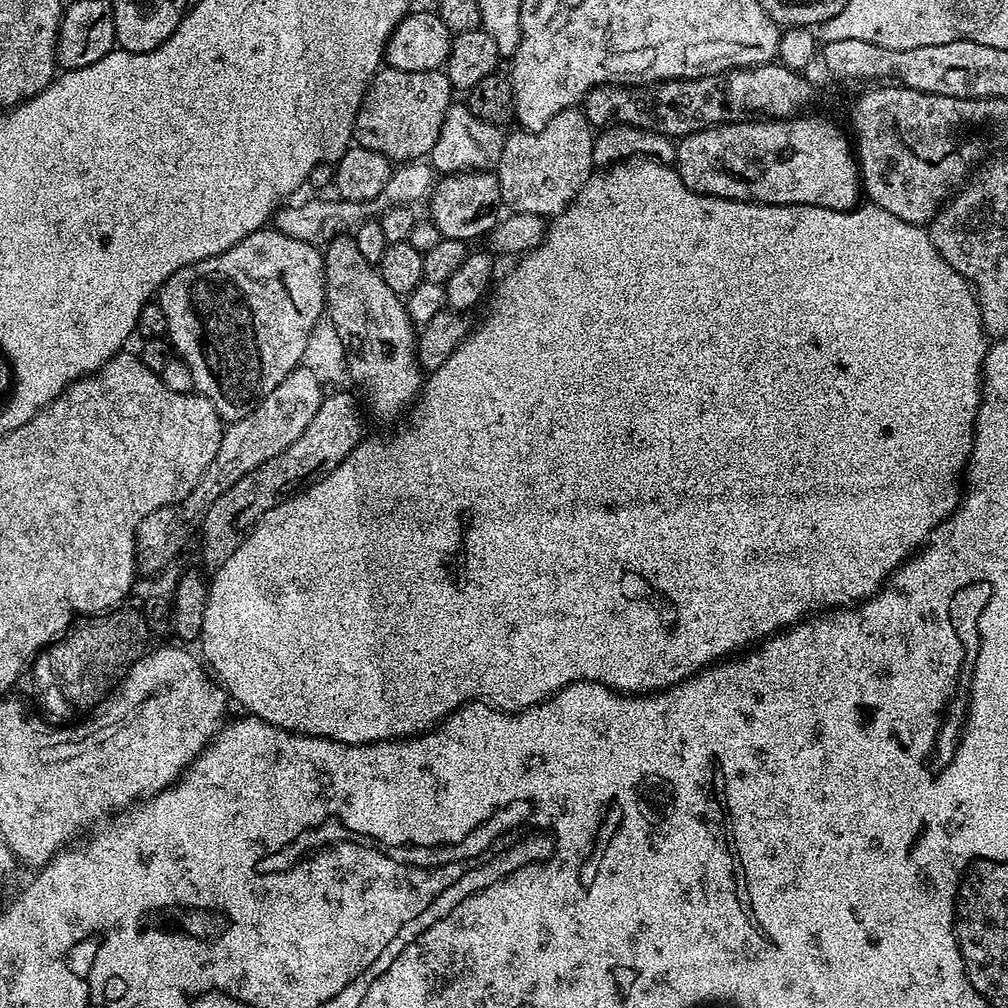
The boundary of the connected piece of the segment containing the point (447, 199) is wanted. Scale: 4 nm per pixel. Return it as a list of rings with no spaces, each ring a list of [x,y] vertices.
[[[492,170],[454,172],[435,181],[432,195],[430,197],[430,205],[431,204],[432,212],[430,212],[430,218],[438,226],[441,237],[450,240],[472,242],[472,239],[474,239],[475,236],[480,236],[480,238],[487,237],[488,233],[491,232],[498,223],[498,215],[496,216],[496,211],[501,211],[502,208],[500,183],[498,182],[495,171]]]

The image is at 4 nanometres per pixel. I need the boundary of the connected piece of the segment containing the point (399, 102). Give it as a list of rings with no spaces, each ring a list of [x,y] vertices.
[[[381,67],[368,84],[356,125],[352,128],[355,143],[366,150],[378,150],[393,162],[420,162],[434,150],[442,122],[454,103],[454,89],[447,71],[411,72]]]

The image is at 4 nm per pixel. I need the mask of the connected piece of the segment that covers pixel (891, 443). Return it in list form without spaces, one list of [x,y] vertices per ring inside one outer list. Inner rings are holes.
[[[633,158],[633,159],[628,159],[628,160],[625,160],[625,161],[623,161],[623,162],[621,162],[621,163],[615,163],[615,164],[613,164],[613,165],[612,165],[612,166],[611,166],[611,167],[605,167],[605,168],[604,168],[604,169],[603,169],[603,170],[600,170],[600,171],[597,171],[597,172],[596,172],[596,173],[595,173],[595,174],[593,174],[593,175],[592,175],[592,177],[590,177],[590,178],[589,178],[589,180],[587,180],[587,182],[585,182],[585,183],[584,183],[584,189],[582,189],[582,190],[581,190],[581,191],[580,191],[580,192],[579,192],[579,193],[578,193],[578,195],[576,195],[576,196],[575,196],[575,197],[574,197],[574,199],[573,199],[573,200],[572,200],[572,203],[571,203],[571,204],[569,204],[569,205],[568,205],[568,208],[567,208],[567,209],[566,209],[566,210],[562,210],[562,211],[561,211],[561,212],[559,212],[559,214],[558,214],[558,215],[556,215],[556,216],[553,216],[553,217],[551,217],[551,220],[550,220],[550,223],[549,223],[549,225],[548,225],[548,235],[547,235],[547,236],[545,236],[545,238],[544,238],[544,240],[543,240],[543,241],[542,241],[542,243],[541,243],[541,244],[539,244],[539,246],[537,246],[537,247],[536,247],[536,249],[535,249],[535,250],[534,250],[534,251],[532,251],[532,252],[525,252],[525,253],[523,253],[523,255],[521,255],[521,256],[520,256],[520,257],[519,257],[519,259],[517,259],[517,260],[516,260],[516,261],[515,261],[515,264],[516,264],[516,269],[514,269],[514,270],[513,270],[513,272],[512,272],[512,273],[510,273],[510,274],[509,274],[509,276],[504,276],[504,277],[502,277],[502,278],[501,278],[501,280],[500,280],[500,277],[499,277],[499,280],[498,280],[498,283],[497,283],[497,284],[496,284],[496,285],[495,285],[495,287],[493,287],[493,288],[492,288],[492,289],[491,289],[491,292],[490,292],[490,295],[489,295],[489,296],[488,296],[488,297],[487,297],[487,300],[486,300],[486,305],[487,305],[487,304],[488,304],[488,313],[486,313],[486,314],[485,314],[485,316],[484,316],[484,321],[482,321],[482,322],[481,322],[481,324],[480,324],[480,325],[478,325],[478,326],[477,326],[477,328],[476,328],[476,325],[475,325],[475,327],[473,327],[473,328],[472,328],[472,329],[471,329],[471,331],[469,331],[469,334],[468,334],[468,336],[467,336],[467,338],[466,338],[466,339],[465,339],[465,340],[463,340],[463,341],[462,341],[462,342],[461,342],[461,344],[460,344],[460,345],[459,345],[459,346],[458,346],[458,350],[454,350],[454,354],[450,354],[450,358],[446,358],[446,362],[442,362],[442,366],[438,366],[438,367],[437,367],[437,368],[436,368],[436,369],[435,369],[435,370],[433,370],[433,372],[430,372],[430,373],[427,373],[427,376],[426,376],[426,379],[425,379],[425,380],[424,380],[424,381],[423,381],[423,384],[422,384],[422,387],[421,387],[421,389],[420,389],[420,395],[419,395],[419,396],[417,396],[417,397],[416,397],[416,399],[415,399],[415,401],[414,401],[414,403],[413,403],[413,404],[412,404],[412,405],[411,405],[411,408],[410,408],[410,411],[409,411],[409,412],[408,412],[408,413],[407,413],[407,416],[408,416],[408,415],[409,415],[409,416],[408,416],[408,428],[400,428],[400,429],[398,429],[398,430],[397,430],[397,432],[392,432],[392,433],[390,433],[390,434],[389,434],[389,436],[372,436],[372,437],[370,437],[370,438],[369,438],[369,440],[368,440],[368,437],[367,437],[367,438],[364,438],[364,439],[361,439],[361,441],[360,441],[360,443],[359,443],[359,444],[357,444],[357,446],[356,446],[356,449],[355,449],[355,450],[354,450],[354,451],[352,451],[352,452],[351,452],[351,453],[350,453],[350,455],[349,455],[349,456],[347,456],[347,457],[346,457],[346,459],[344,459],[344,460],[343,460],[343,462],[341,462],[341,464],[340,464],[340,465],[339,465],[339,466],[337,466],[337,468],[336,468],[336,469],[335,469],[335,470],[334,470],[334,471],[333,471],[333,472],[327,472],[327,473],[326,473],[326,475],[325,475],[325,476],[321,476],[321,477],[320,477],[320,479],[319,479],[319,480],[317,480],[317,481],[315,481],[315,482],[312,482],[312,483],[309,483],[309,484],[308,484],[308,485],[307,485],[307,487],[305,487],[305,488],[304,488],[304,489],[303,489],[303,490],[301,490],[301,491],[299,491],[299,492],[297,492],[297,493],[296,493],[296,495],[294,495],[294,496],[291,496],[291,497],[290,497],[290,499],[289,499],[289,500],[284,500],[284,501],[283,501],[283,502],[282,502],[282,503],[281,503],[281,504],[279,504],[279,505],[278,505],[278,506],[274,506],[274,510],[266,510],[266,514],[265,514],[265,515],[264,515],[264,517],[263,517],[263,518],[261,518],[261,519],[260,519],[260,521],[258,521],[258,523],[257,523],[257,524],[255,524],[255,526],[254,526],[254,527],[252,527],[252,530],[251,530],[251,532],[249,532],[249,533],[248,533],[248,536],[247,536],[247,538],[246,538],[246,539],[244,539],[244,541],[243,541],[243,542],[242,542],[242,546],[238,546],[238,550],[234,550],[234,554],[230,554],[230,558],[226,558],[226,562],[222,562],[222,566],[221,566],[221,567],[220,567],[220,568],[218,568],[218,569],[215,569],[215,571],[213,571],[213,572],[212,572],[212,573],[211,573],[211,576],[212,576],[212,580],[211,580],[211,576],[210,576],[210,583],[209,583],[209,584],[208,584],[208,597],[207,597],[207,598],[206,598],[206,610],[205,610],[205,611],[204,611],[204,617],[203,617],[203,618],[202,618],[202,630],[201,630],[201,631],[200,631],[200,638],[199,638],[199,641],[198,641],[198,647],[200,647],[200,648],[201,648],[201,650],[202,650],[202,651],[204,651],[204,656],[205,656],[205,657],[204,657],[204,656],[203,656],[203,659],[204,659],[204,660],[205,660],[205,661],[206,661],[206,664],[207,664],[207,667],[208,667],[208,668],[209,668],[209,669],[211,669],[211,671],[212,671],[212,672],[213,672],[213,673],[214,673],[214,676],[215,676],[215,679],[216,679],[216,680],[217,680],[217,681],[219,681],[219,683],[220,683],[220,684],[221,684],[221,685],[222,685],[222,687],[223,687],[223,689],[224,689],[224,691],[225,691],[225,692],[227,692],[227,693],[228,693],[228,695],[229,695],[229,697],[231,697],[231,699],[232,699],[232,700],[233,700],[233,701],[235,701],[235,703],[236,703],[236,700],[237,700],[237,702],[238,702],[238,703],[240,703],[240,704],[241,704],[241,706],[242,706],[242,707],[244,707],[244,708],[241,708],[241,709],[243,709],[243,711],[244,711],[244,712],[245,712],[245,713],[247,713],[247,715],[250,715],[250,716],[257,716],[257,717],[258,717],[258,719],[259,719],[259,720],[264,720],[264,721],[266,721],[266,723],[268,723],[268,724],[269,724],[269,725],[270,725],[270,726],[278,726],[278,727],[279,727],[279,728],[281,728],[281,729],[282,729],[282,730],[286,730],[286,731],[287,731],[287,732],[295,732],[295,733],[297,733],[297,734],[303,734],[303,735],[306,735],[306,736],[321,736],[321,737],[322,737],[322,738],[326,738],[326,739],[327,739],[327,740],[337,740],[337,741],[338,741],[338,742],[342,742],[342,743],[343,743],[343,744],[377,744],[377,743],[378,743],[378,742],[379,742],[379,740],[403,740],[403,739],[405,739],[405,738],[407,738],[407,737],[410,737],[410,736],[419,736],[419,735],[420,735],[420,733],[421,733],[421,732],[431,732],[431,731],[432,731],[432,729],[433,729],[433,727],[434,727],[434,726],[435,726],[435,725],[437,725],[437,724],[439,724],[439,723],[441,723],[441,722],[443,722],[443,721],[445,721],[445,720],[447,720],[447,719],[448,719],[448,715],[449,715],[449,714],[450,714],[450,713],[451,713],[451,712],[454,712],[454,711],[456,711],[456,709],[458,709],[458,708],[461,708],[461,707],[462,707],[462,706],[463,706],[463,704],[467,704],[467,703],[469,703],[469,702],[483,702],[483,703],[485,703],[485,704],[491,704],[491,705],[492,705],[492,707],[493,707],[493,708],[498,708],[498,709],[500,709],[500,711],[501,711],[501,712],[510,712],[510,713],[513,713],[513,712],[520,712],[520,711],[521,711],[521,710],[523,710],[523,709],[524,709],[524,708],[532,708],[532,707],[533,707],[533,706],[535,706],[535,705],[536,705],[536,704],[541,704],[541,702],[543,702],[543,700],[549,700],[549,699],[550,699],[550,697],[552,697],[552,695],[554,695],[554,693],[555,693],[555,692],[561,692],[561,690],[562,690],[562,689],[563,689],[563,688],[565,688],[565,686],[566,686],[566,685],[568,685],[568,684],[576,684],[576,683],[578,683],[578,682],[579,682],[579,681],[580,681],[580,680],[593,680],[593,681],[594,681],[594,682],[598,682],[598,683],[599,683],[599,684],[604,684],[604,685],[605,685],[605,686],[607,686],[607,688],[613,688],[613,689],[614,689],[614,691],[616,691],[616,692],[622,692],[622,693],[625,693],[625,694],[652,694],[652,693],[655,693],[655,692],[656,692],[656,691],[657,691],[657,690],[663,690],[663,689],[665,689],[665,688],[672,688],[672,687],[674,687],[674,686],[675,686],[675,685],[676,685],[676,684],[681,684],[681,682],[683,682],[683,681],[684,681],[684,680],[685,680],[685,679],[686,679],[686,678],[690,678],[690,677],[691,677],[691,676],[692,676],[692,675],[694,675],[694,674],[695,674],[695,673],[696,673],[696,672],[701,672],[701,671],[702,671],[702,670],[703,670],[703,669],[704,669],[704,668],[711,668],[711,667],[712,667],[712,665],[713,665],[713,664],[715,664],[715,663],[717,663],[717,662],[719,662],[719,661],[721,661],[721,660],[723,660],[723,659],[725,659],[725,658],[728,658],[728,657],[731,657],[731,656],[732,656],[732,655],[733,655],[733,654],[736,654],[736,653],[739,653],[739,652],[740,652],[740,651],[741,651],[741,650],[744,650],[744,649],[747,649],[747,648],[748,648],[748,647],[749,647],[749,646],[752,646],[752,645],[755,645],[755,644],[756,644],[756,643],[757,643],[757,642],[759,642],[759,641],[761,641],[761,640],[763,640],[763,639],[765,639],[765,638],[771,638],[771,637],[773,637],[773,636],[775,636],[775,635],[776,635],[776,633],[778,633],[778,632],[782,632],[782,631],[784,631],[784,629],[785,629],[785,628],[791,628],[791,627],[792,627],[792,625],[794,625],[794,624],[798,624],[798,623],[800,623],[800,621],[801,621],[801,620],[803,620],[803,619],[805,619],[805,617],[807,617],[807,616],[808,616],[808,615],[809,615],[809,614],[820,614],[820,613],[823,613],[823,612],[824,612],[824,611],[825,611],[825,610],[835,610],[835,609],[837,609],[837,608],[847,608],[847,607],[849,607],[849,606],[856,606],[856,605],[859,605],[859,604],[860,604],[860,603],[861,603],[861,602],[863,602],[863,601],[865,601],[865,600],[869,600],[869,599],[870,599],[870,598],[871,598],[871,596],[875,596],[875,595],[876,595],[876,593],[877,593],[877,592],[879,592],[879,591],[880,591],[880,589],[881,589],[881,588],[883,588],[883,587],[884,587],[884,585],[885,585],[885,583],[886,583],[886,581],[887,581],[887,579],[888,579],[888,577],[889,577],[889,576],[891,576],[891,575],[892,575],[892,573],[893,573],[893,572],[895,572],[895,571],[896,571],[896,569],[897,569],[897,568],[899,568],[899,567],[900,567],[900,565],[901,565],[901,564],[903,564],[903,563],[904,563],[904,561],[905,561],[905,560],[907,560],[907,559],[908,559],[908,557],[909,557],[909,556],[911,556],[911,555],[913,555],[913,553],[915,553],[915,552],[916,552],[916,551],[917,551],[917,549],[919,549],[919,548],[920,548],[920,547],[921,547],[921,545],[923,545],[923,544],[924,544],[924,543],[925,543],[925,541],[927,541],[927,539],[928,539],[928,537],[929,537],[929,536],[931,536],[931,535],[932,535],[932,531],[934,531],[934,529],[935,529],[935,528],[936,528],[936,527],[937,527],[937,526],[939,526],[939,524],[942,524],[942,523],[944,523],[944,521],[945,521],[945,520],[947,520],[947,519],[948,519],[948,517],[949,517],[949,516],[951,516],[951,515],[952,515],[952,513],[953,513],[953,512],[955,512],[955,511],[956,511],[956,507],[958,507],[958,506],[959,506],[959,504],[960,504],[960,501],[961,501],[961,499],[962,499],[962,484],[961,484],[961,480],[962,480],[962,477],[963,477],[963,476],[964,476],[964,475],[965,475],[965,472],[966,472],[966,469],[967,469],[967,467],[968,467],[968,459],[969,459],[969,458],[970,458],[970,454],[971,454],[971,453],[972,453],[972,435],[974,435],[974,433],[976,433],[976,415],[977,415],[977,414],[978,414],[978,410],[979,410],[979,409],[980,409],[980,406],[981,406],[981,403],[982,403],[982,373],[983,373],[983,371],[984,371],[984,359],[985,359],[985,358],[986,358],[986,354],[987,354],[987,353],[988,353],[988,350],[989,350],[989,347],[990,347],[990,337],[989,337],[989,335],[988,335],[988,333],[987,333],[987,332],[985,332],[985,330],[984,330],[984,323],[983,323],[983,322],[982,322],[982,318],[981,318],[981,317],[980,317],[980,303],[978,303],[978,301],[976,301],[976,293],[975,293],[975,291],[974,291],[974,288],[973,288],[973,285],[971,285],[971,284],[969,284],[969,283],[968,283],[968,281],[967,281],[967,280],[965,280],[965,278],[964,278],[964,276],[963,276],[963,275],[962,275],[962,274],[958,274],[958,270],[954,270],[954,266],[950,266],[950,262],[946,262],[946,258],[942,258],[942,254],[938,254],[938,250],[937,250],[937,249],[936,249],[936,247],[935,247],[935,246],[934,246],[934,242],[933,242],[933,241],[932,241],[932,239],[931,239],[931,238],[930,238],[930,237],[929,237],[929,236],[928,236],[928,233],[927,233],[927,231],[925,231],[925,229],[924,229],[924,228],[923,228],[923,227],[921,227],[921,225],[919,225],[919,224],[911,224],[911,223],[910,223],[910,222],[902,222],[902,218],[894,218],[894,214],[890,214],[890,213],[889,213],[889,212],[887,212],[887,211],[886,211],[886,210],[882,210],[882,209],[881,209],[881,208],[880,208],[880,207],[878,207],[878,206],[877,206],[877,204],[874,204],[874,203],[871,203],[871,202],[868,202],[868,203],[865,203],[865,204],[864,204],[864,205],[863,205],[863,206],[857,206],[857,207],[854,207],[854,208],[849,208],[849,209],[848,209],[848,211],[847,211],[847,212],[843,212],[843,211],[842,211],[842,210],[830,210],[830,209],[829,209],[829,208],[823,208],[823,207],[822,207],[822,206],[806,206],[806,205],[805,205],[805,204],[751,204],[751,203],[750,203],[750,202],[749,202],[749,201],[748,201],[748,200],[727,200],[727,199],[726,199],[726,198],[722,198],[722,197],[721,197],[721,196],[703,196],[703,194],[701,194],[701,193],[700,193],[700,192],[692,192],[692,191],[690,191],[690,189],[688,189],[688,188],[687,188],[687,187],[686,187],[686,186],[685,186],[685,184],[684,184],[684,183],[683,183],[683,182],[682,182],[682,178],[681,178],[681,177],[680,177],[680,174],[679,174],[679,172],[677,172],[677,171],[676,171],[676,169],[675,169],[675,167],[673,167],[673,165],[672,165],[672,164],[671,164],[671,163],[660,163],[660,162],[659,162],[659,161],[658,161],[658,160],[656,160],[656,159],[651,159],[651,158]]]

